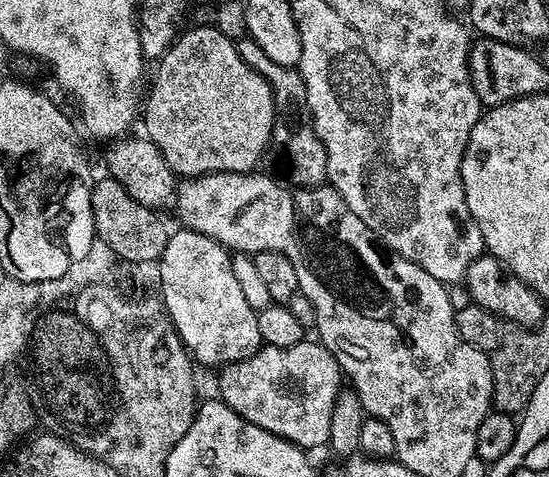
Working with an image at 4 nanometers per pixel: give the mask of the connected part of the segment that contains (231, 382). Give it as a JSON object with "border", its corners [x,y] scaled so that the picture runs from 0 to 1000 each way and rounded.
{"border":[[[556,715],[526,727],[475,725],[454,753],[410,761],[399,771],[397,834],[434,874],[499,908],[539,937],[590,937],[601,916],[608,841],[623,816],[616,757],[581,715]]]}

